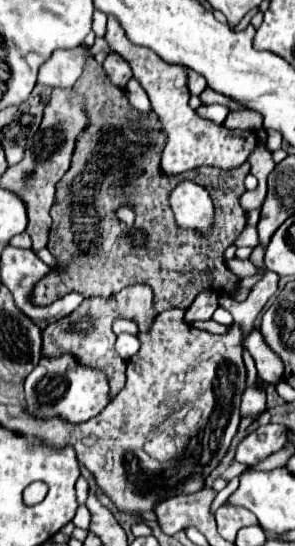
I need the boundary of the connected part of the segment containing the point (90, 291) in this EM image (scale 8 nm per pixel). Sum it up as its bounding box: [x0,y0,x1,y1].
[30,57,250,313]

